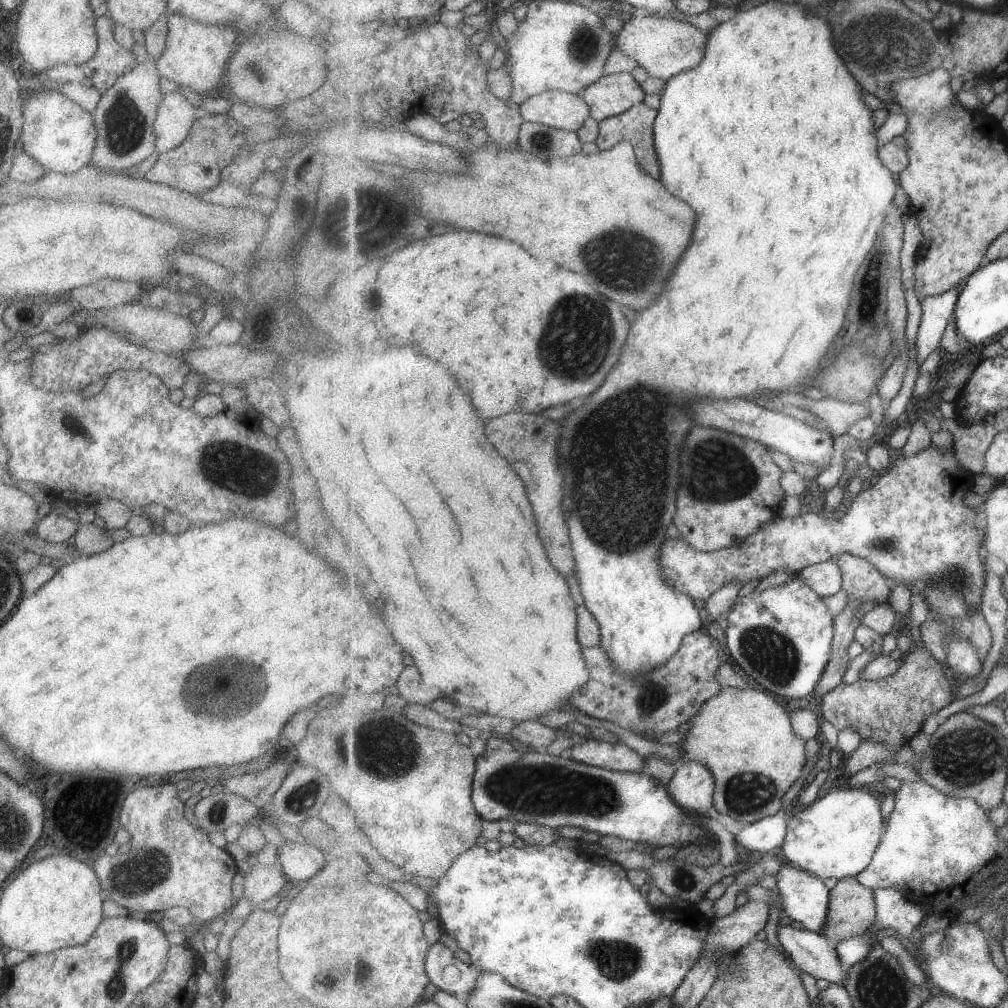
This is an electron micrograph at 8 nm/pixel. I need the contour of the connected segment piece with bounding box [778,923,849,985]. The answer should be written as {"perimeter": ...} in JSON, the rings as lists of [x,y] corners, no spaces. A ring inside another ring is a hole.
{"perimeter":[[[790,923],[783,927],[778,924],[778,936],[800,969],[816,979],[844,985],[849,971],[842,964],[836,944],[824,933]]]}

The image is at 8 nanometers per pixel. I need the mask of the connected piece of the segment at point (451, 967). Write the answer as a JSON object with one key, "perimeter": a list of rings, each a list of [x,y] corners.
{"perimeter":[[[437,942],[427,956],[427,971],[438,989],[451,993],[466,992],[469,996],[477,987],[481,972],[454,955],[452,948]]]}

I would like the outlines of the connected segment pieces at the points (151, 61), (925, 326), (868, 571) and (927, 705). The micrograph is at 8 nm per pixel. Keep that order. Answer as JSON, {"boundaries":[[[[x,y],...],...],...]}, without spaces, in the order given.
{"boundaries":[[[[148,56],[144,62],[129,73],[123,74],[118,80],[101,96],[93,121],[97,130],[97,139],[94,150],[90,157],[90,165],[97,166],[101,171],[114,173],[128,173],[136,169],[136,166],[148,156],[156,152],[154,123],[157,117],[158,105],[163,93],[160,87],[159,70],[155,58]]],[[[967,282],[961,283],[943,295],[928,295],[923,298],[922,323],[917,339],[919,366],[930,358],[932,352],[936,352],[940,348],[944,332],[950,324],[950,318],[955,316]]],[[[855,554],[841,555],[838,563],[843,570],[843,588],[848,592],[850,601],[856,605],[863,602],[888,603],[894,588],[899,585],[873,562]]],[[[924,640],[923,643],[923,646],[915,646],[904,657],[904,664],[895,675],[875,681],[860,678],[855,683],[842,683],[836,690],[832,690],[822,699],[822,704],[818,707],[823,719],[834,723],[839,729],[855,729],[862,738],[862,744],[866,741],[872,741],[885,744],[893,751],[899,751],[902,747],[908,745],[911,738],[922,730],[924,722],[932,714],[938,714],[942,708],[950,706],[957,699],[952,680],[950,680],[951,673],[948,666],[936,658],[936,655],[925,644]]]]}

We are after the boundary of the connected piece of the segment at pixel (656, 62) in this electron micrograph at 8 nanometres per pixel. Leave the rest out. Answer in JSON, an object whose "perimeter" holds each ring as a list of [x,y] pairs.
{"perimeter":[[[656,14],[645,17],[623,16],[623,29],[617,34],[617,48],[624,54],[636,60],[638,64],[647,68],[654,76],[669,81],[682,71],[696,68],[701,62],[704,62],[708,50],[710,33],[701,30],[691,23],[684,22],[682,18],[667,18]]]}

